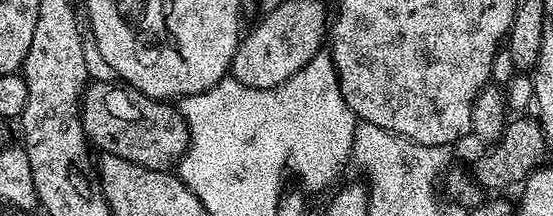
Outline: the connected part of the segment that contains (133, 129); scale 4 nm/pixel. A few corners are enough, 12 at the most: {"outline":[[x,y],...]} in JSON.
{"outline":[[94,81],[82,96],[86,139],[144,168],[168,171],[180,152],[137,152],[145,128],[177,124],[178,107],[123,82]]}

